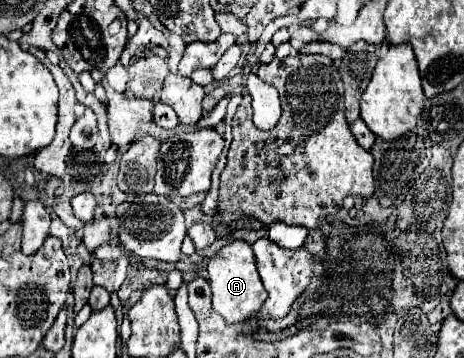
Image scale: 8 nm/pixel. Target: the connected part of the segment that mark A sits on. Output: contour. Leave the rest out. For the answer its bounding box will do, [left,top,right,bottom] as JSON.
[208,240,266,324]

